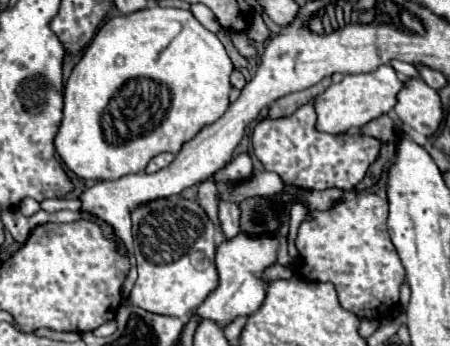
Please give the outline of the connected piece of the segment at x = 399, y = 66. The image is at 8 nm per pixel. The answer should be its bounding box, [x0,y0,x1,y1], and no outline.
[390,61,418,81]

